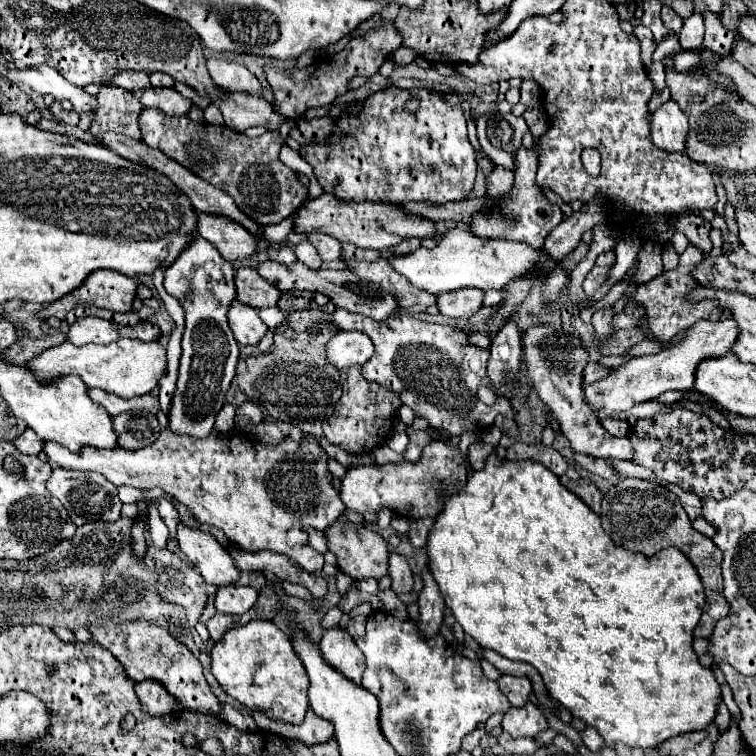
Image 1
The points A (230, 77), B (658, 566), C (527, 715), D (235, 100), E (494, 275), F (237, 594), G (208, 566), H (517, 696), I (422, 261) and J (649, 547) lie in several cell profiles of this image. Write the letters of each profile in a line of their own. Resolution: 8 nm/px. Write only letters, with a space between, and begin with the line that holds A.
A
B
C
D
E I
F
G
H
J

